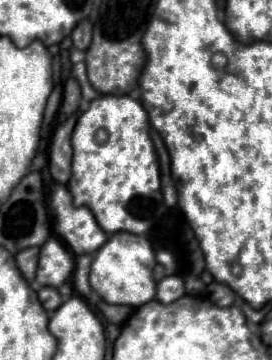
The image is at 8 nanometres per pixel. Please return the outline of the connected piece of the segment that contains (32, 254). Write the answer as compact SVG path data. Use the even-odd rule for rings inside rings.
M25 248L21 250L17 256L17 266L21 270L21 274L25 276L25 280L33 280L35 278L35 270L37 270L37 260L39 260L39 248Z

